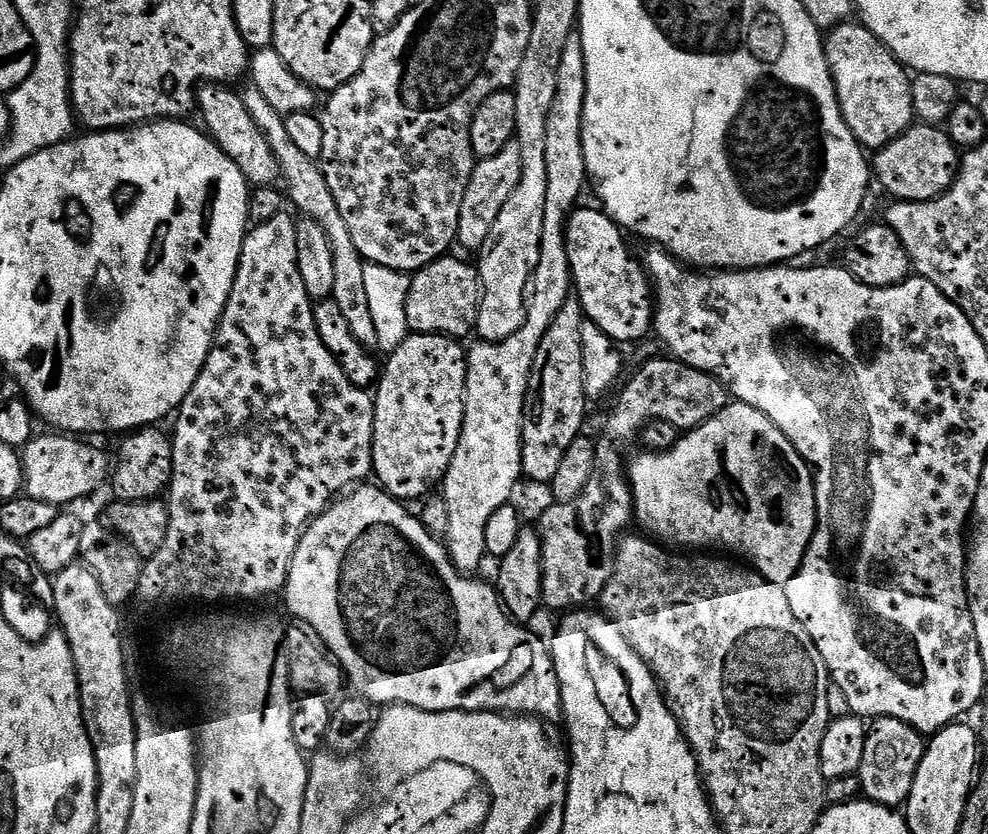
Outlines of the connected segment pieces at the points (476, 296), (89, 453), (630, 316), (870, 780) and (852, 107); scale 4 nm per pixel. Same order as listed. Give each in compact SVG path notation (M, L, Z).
M445 254L430 262L412 276L410 294L406 298L406 318L418 327L422 336L465 338L472 332L476 319L482 316L480 273L475 263L467 264L453 254Z
M52 434L56 436L33 435L32 439L24 445L20 462L24 471L23 491L27 499L50 502L57 506L72 504L75 500L80 500L83 496L88 496L100 483L107 481L110 476L110 456L100 448L95 448L92 444L83 444L83 439L72 434Z
M577 207L564 225L575 299L584 307L587 323L598 326L617 345L635 345L653 331L654 289L641 261L628 253L620 225L599 207L584 207Z
M882 716L871 721L866 738L866 751L862 754L862 766L858 773L860 788L874 804L884 804L896 810L907 801L914 786L914 774L924 757L926 740L912 725L894 718Z
M860 22L840 24L827 33L824 53L828 59L828 69L832 71L832 81L836 96L840 100L842 118L854 134L854 138L868 150L879 150L897 140L906 129L913 127L912 81L903 64L896 55L869 28Z

